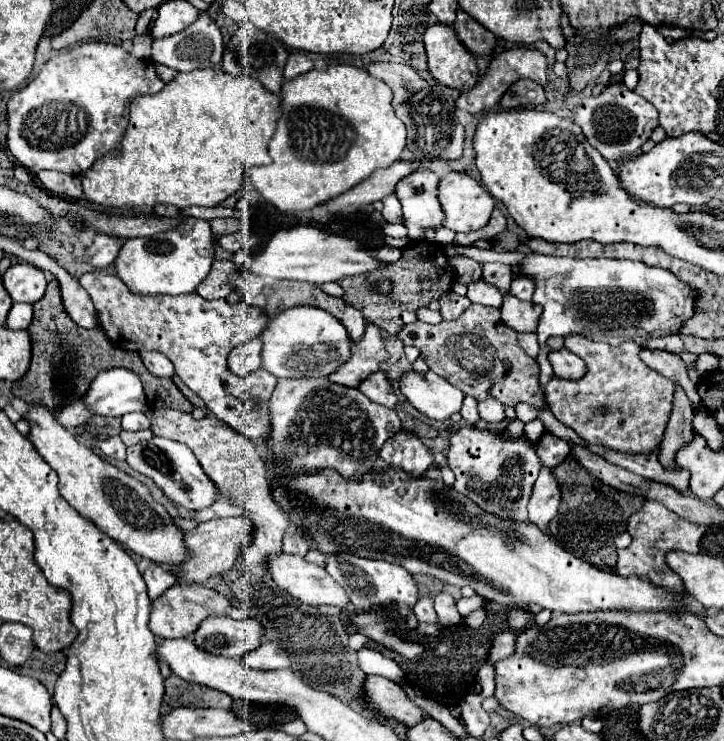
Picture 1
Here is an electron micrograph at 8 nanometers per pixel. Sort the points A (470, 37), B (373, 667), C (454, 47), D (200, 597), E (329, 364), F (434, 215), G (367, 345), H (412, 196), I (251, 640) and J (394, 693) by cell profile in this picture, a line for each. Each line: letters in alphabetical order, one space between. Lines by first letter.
A
B
C
D
E
F H
G
I
J

